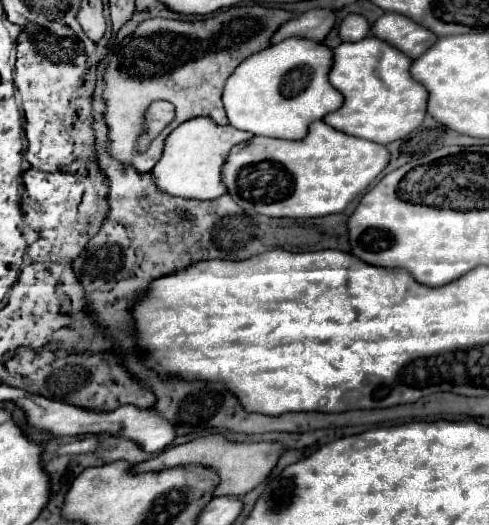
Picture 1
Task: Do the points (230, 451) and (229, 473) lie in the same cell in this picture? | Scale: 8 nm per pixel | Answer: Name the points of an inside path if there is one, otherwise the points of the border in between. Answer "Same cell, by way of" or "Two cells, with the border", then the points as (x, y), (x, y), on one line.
Same cell, by way of (228, 462)

